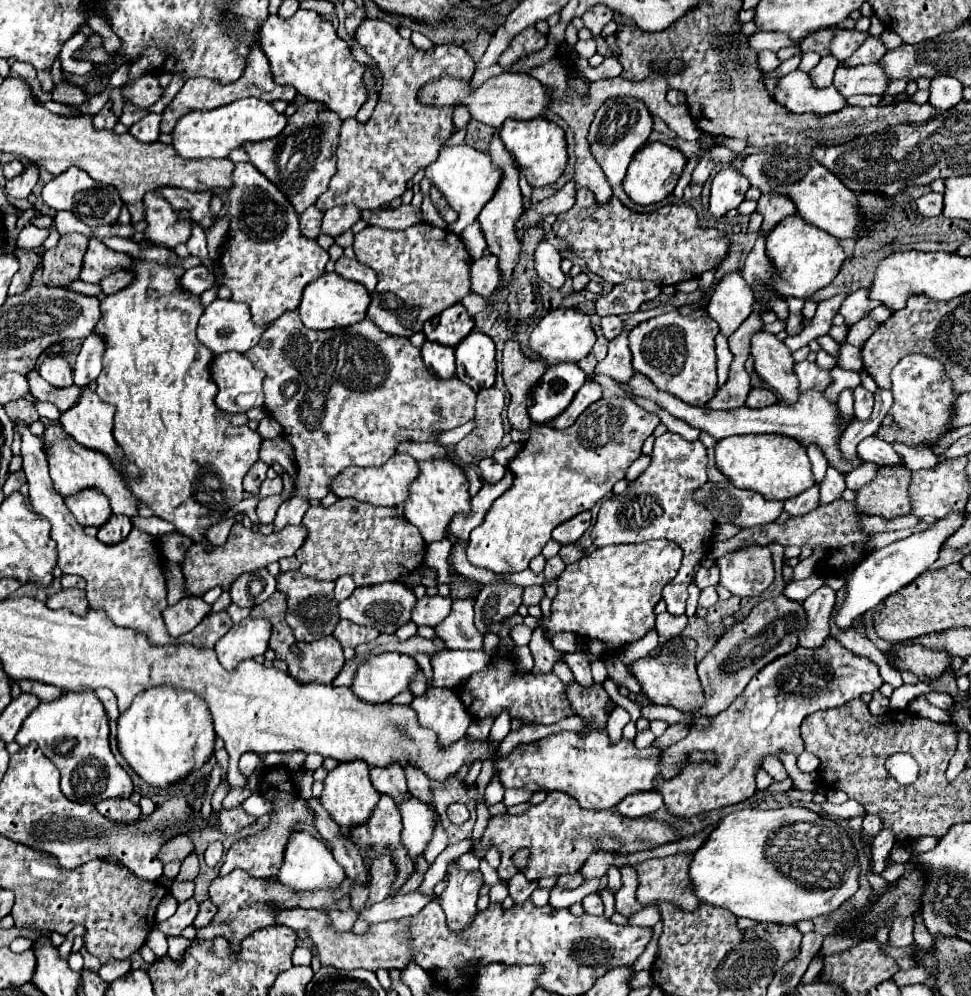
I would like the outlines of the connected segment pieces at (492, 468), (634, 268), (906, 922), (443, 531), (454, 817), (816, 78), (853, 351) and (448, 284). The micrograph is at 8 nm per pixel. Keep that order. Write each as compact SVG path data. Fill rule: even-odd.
M486 457L478 463L478 469L480 469L480 475L486 483L498 483L502 477L504 477L504 471L506 467L502 467L500 463L496 463L492 457Z
M588 189L576 193L574 207L560 213L552 229L576 257L586 261L592 273L612 285L626 279L676 285L690 277L700 277L728 253L728 237L718 229L702 229L690 205L666 205L654 213L634 213L616 197L606 207L598 207Z
M906 917L902 921L896 921L890 929L890 947L908 947L914 943L912 939L912 917Z
M430 459L420 461L420 475L410 487L410 497L404 503L404 515L412 525L418 527L422 539L426 543L442 541L448 537L448 525L456 517L456 513L468 513L470 509L470 493L464 471L446 459Z
M454 803L454 805L448 807L448 819L450 819L452 823L460 825L460 823L464 823L468 817L470 817L470 813L468 813L468 809L466 809L464 803Z
M822 57L820 63L810 71L812 83L816 89L826 89L832 85L832 77L834 77L834 69L838 67L838 61L834 57Z
M840 343L838 349L838 365L842 369L850 369L850 371L862 371L862 359L860 359L860 349L850 345L850 343Z
M418 223L404 231L388 231L380 227L366 227L354 235L356 259L374 269L378 285L372 293L368 319L388 335L412 337L422 331L424 323L454 303L460 303L470 289L470 255L448 229L438 229L430 223Z

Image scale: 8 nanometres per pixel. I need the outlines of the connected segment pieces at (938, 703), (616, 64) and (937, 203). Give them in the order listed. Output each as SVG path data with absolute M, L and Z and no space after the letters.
M932 691L931 693L927 694L926 700L930 704L942 710L948 710L952 706L952 703L954 702L953 698L950 697L948 694L936 691Z
M614 56L606 58L599 66L596 68L590 67L587 64L587 60L579 58L576 63L576 68L591 82L600 80L600 79L609 79L617 77L622 72L622 66L618 59Z
M928 193L928 195L922 195L920 199L916 199L916 205L918 205L918 211L924 215L924 217L936 217L942 213L942 193Z

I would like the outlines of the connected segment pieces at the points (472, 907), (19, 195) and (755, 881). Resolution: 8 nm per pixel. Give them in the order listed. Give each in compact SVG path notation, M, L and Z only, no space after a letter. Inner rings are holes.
M448 871L448 887L440 895L440 905L446 913L450 931L464 931L476 917L478 891L484 885L480 871Z
M32 165L26 167L24 173L20 173L20 177L14 177L6 183L6 193L12 199L26 199L36 183L38 183L38 167Z
M804 807L782 809L742 809L718 821L708 839L694 851L688 867L694 895L702 903L724 907L736 917L748 917L764 923L794 925L802 919L814 919L838 909L858 889L858 859L848 829Z

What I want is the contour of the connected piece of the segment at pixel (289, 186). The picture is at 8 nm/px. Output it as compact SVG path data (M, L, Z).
M306 101L294 115L288 117L288 125L278 137L268 141L244 143L250 163L290 199L296 213L300 215L306 207L314 205L316 197L328 189L332 175L336 173L336 145L340 135L342 119L326 109L324 103Z

